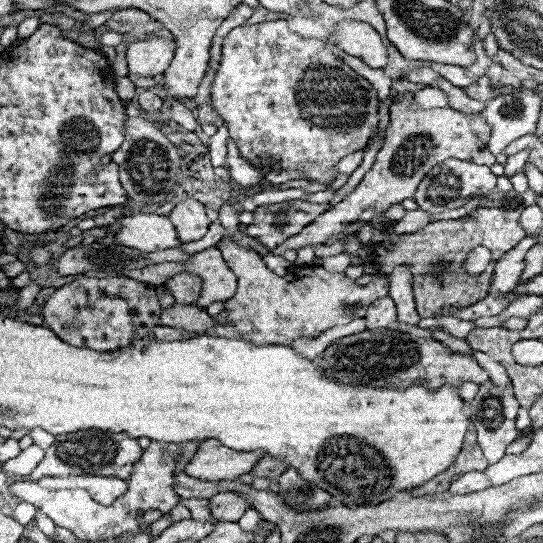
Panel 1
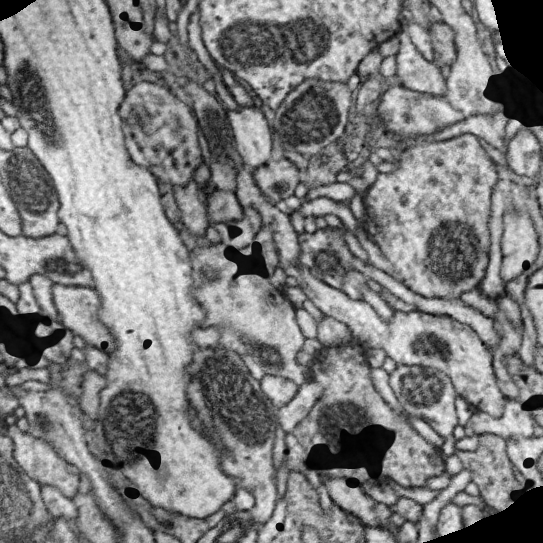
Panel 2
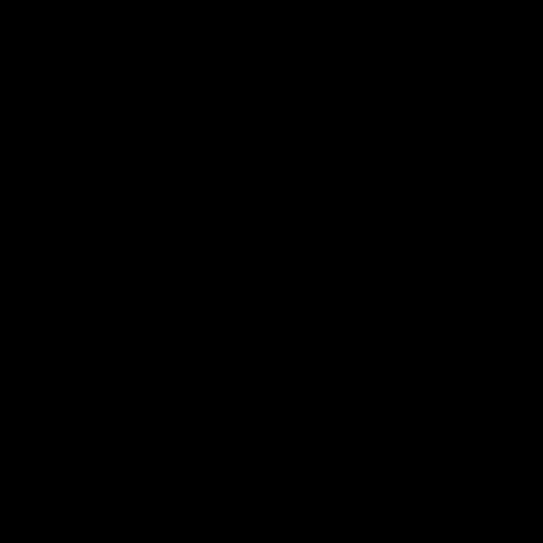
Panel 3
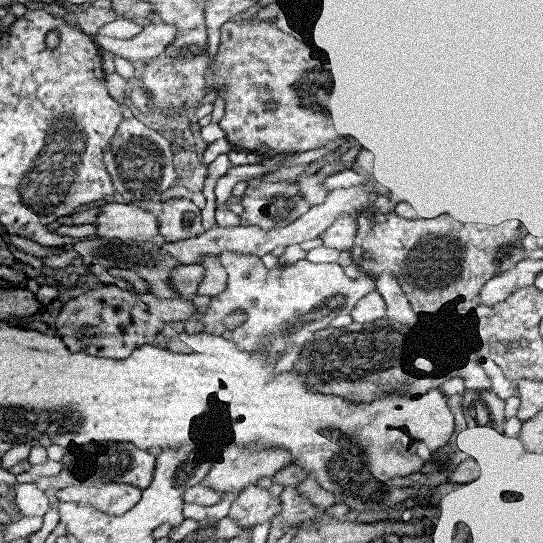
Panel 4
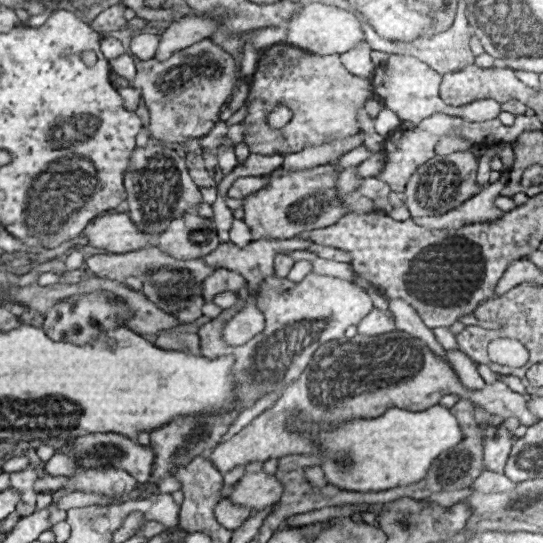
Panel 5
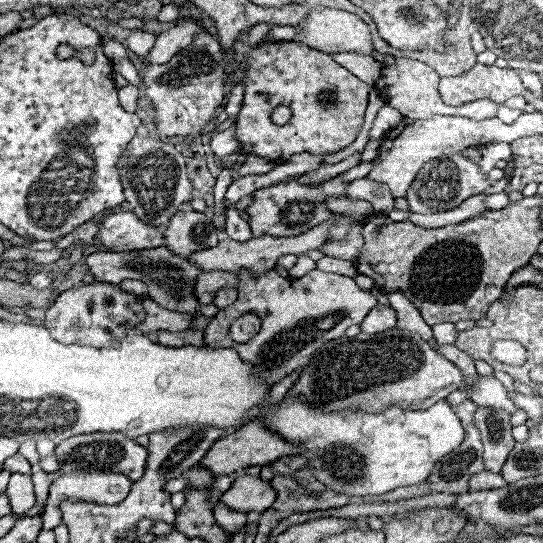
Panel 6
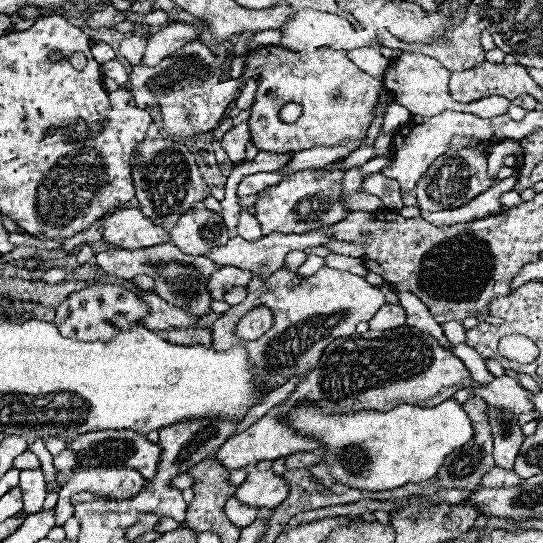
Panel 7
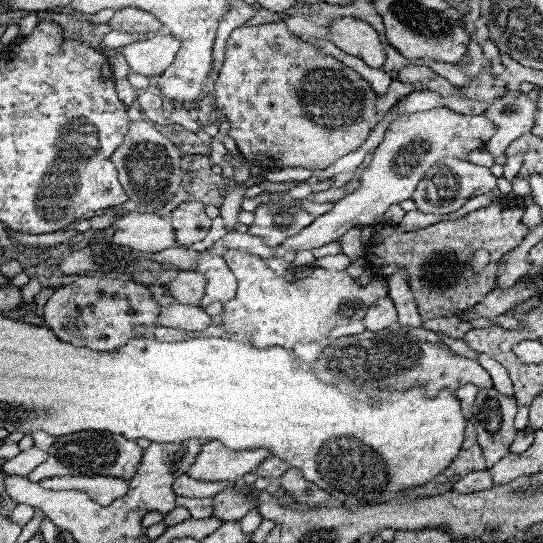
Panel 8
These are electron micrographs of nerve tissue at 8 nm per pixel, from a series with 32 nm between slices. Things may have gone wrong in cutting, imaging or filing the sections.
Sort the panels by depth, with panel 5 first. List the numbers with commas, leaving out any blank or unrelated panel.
5, 7, 6, 4, 2, 8, 1

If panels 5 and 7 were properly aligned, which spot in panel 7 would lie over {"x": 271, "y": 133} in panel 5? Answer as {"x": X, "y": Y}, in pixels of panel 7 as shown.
{"x": 281, "y": 129}

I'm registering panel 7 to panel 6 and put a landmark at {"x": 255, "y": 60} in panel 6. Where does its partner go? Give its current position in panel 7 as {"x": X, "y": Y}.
{"x": 245, "y": 64}

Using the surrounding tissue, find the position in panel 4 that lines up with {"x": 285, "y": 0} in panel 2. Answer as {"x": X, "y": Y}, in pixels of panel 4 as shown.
{"x": 20, "y": 134}

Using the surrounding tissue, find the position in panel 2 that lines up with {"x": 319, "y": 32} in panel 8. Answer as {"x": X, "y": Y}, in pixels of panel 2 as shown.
{"x": 508, "y": 212}

